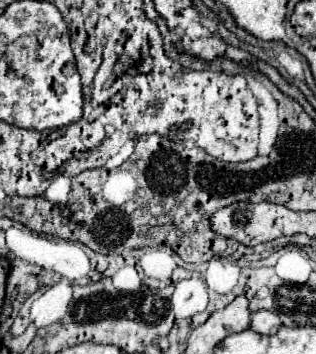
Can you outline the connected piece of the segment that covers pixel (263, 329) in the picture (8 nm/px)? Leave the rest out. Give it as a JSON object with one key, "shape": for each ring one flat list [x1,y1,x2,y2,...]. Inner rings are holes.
{"shape":[[258,310,250,316,250,330,258,334,276,334,280,326,282,326,280,318,270,310]]}

